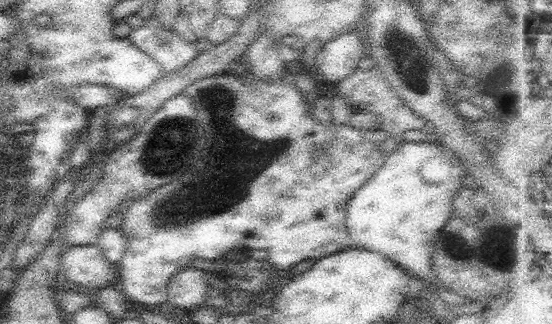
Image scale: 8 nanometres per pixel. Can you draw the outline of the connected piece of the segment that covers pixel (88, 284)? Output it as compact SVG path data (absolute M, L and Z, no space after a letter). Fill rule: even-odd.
M99 244L66 247L61 258L67 283L95 293L103 286L118 285L119 266L109 262Z

